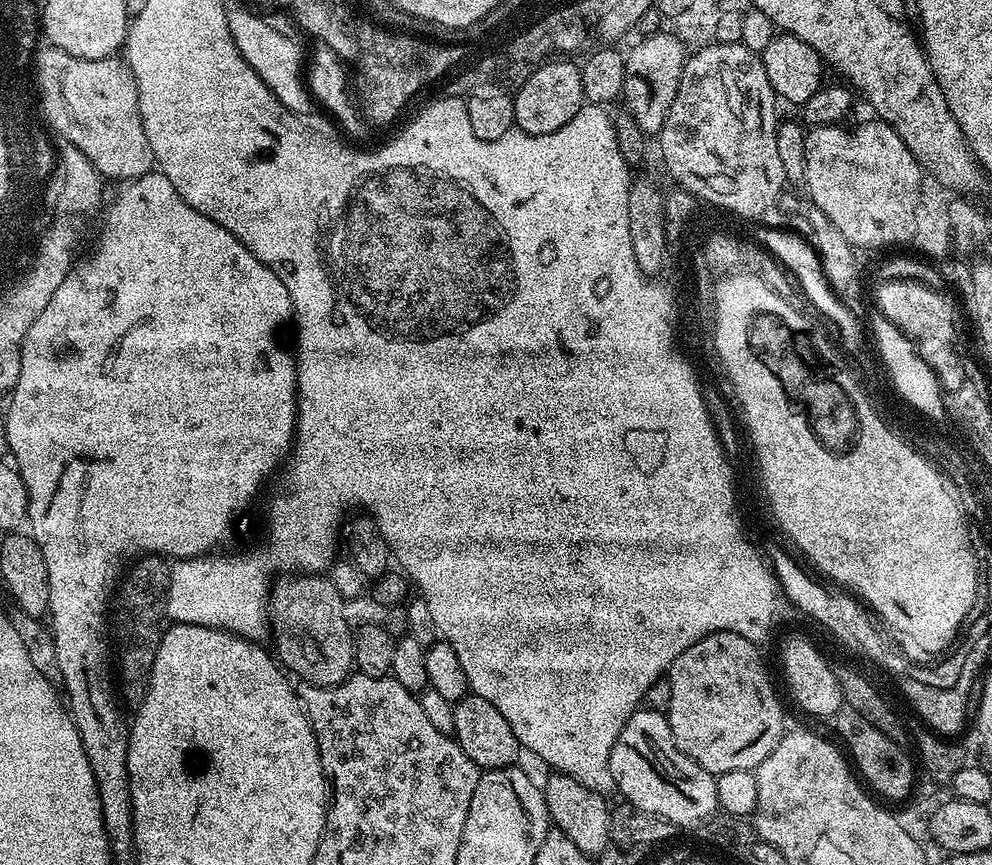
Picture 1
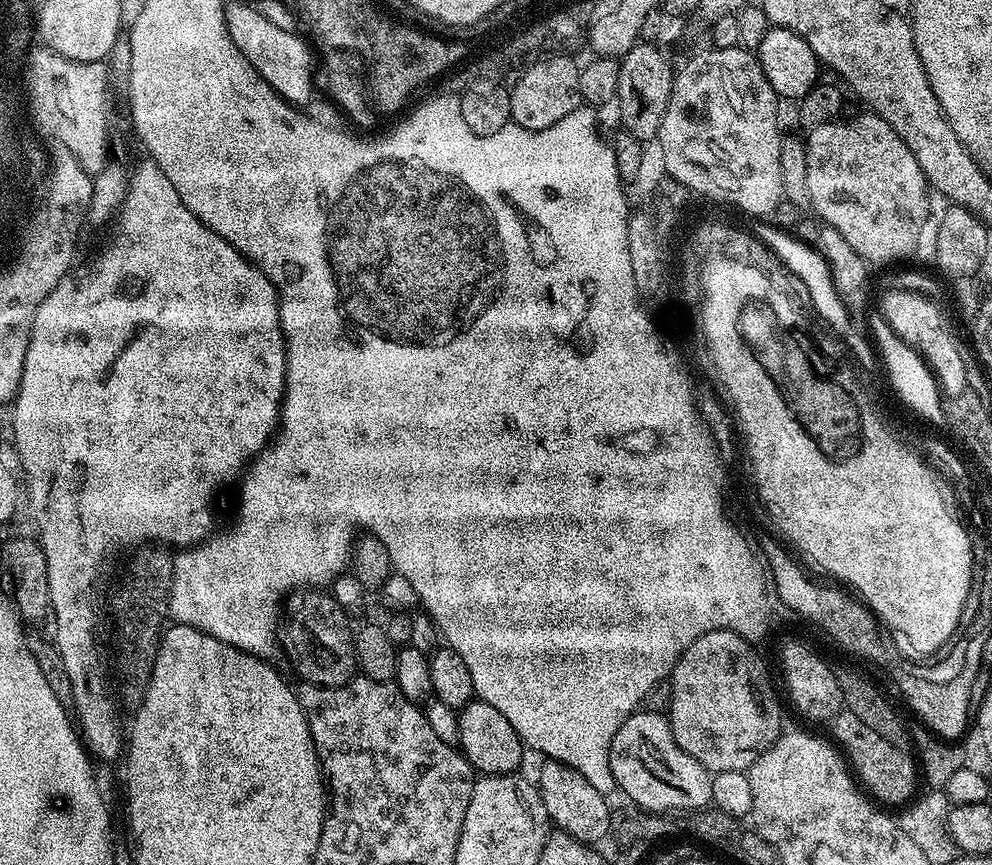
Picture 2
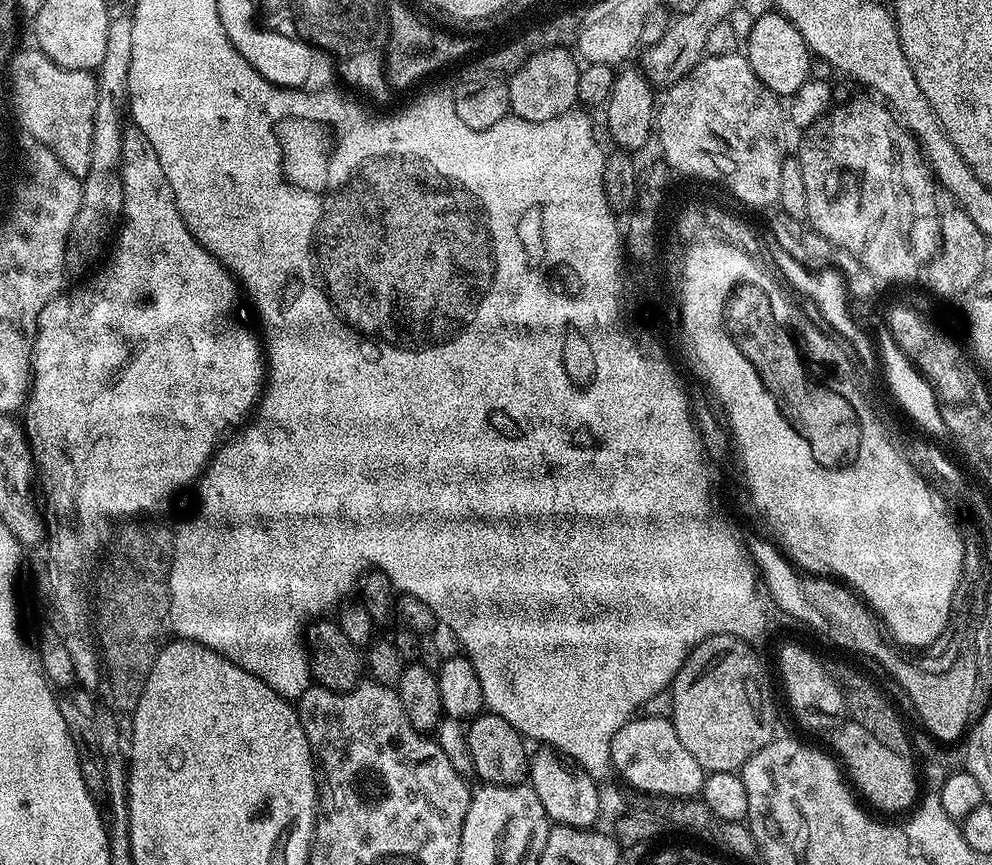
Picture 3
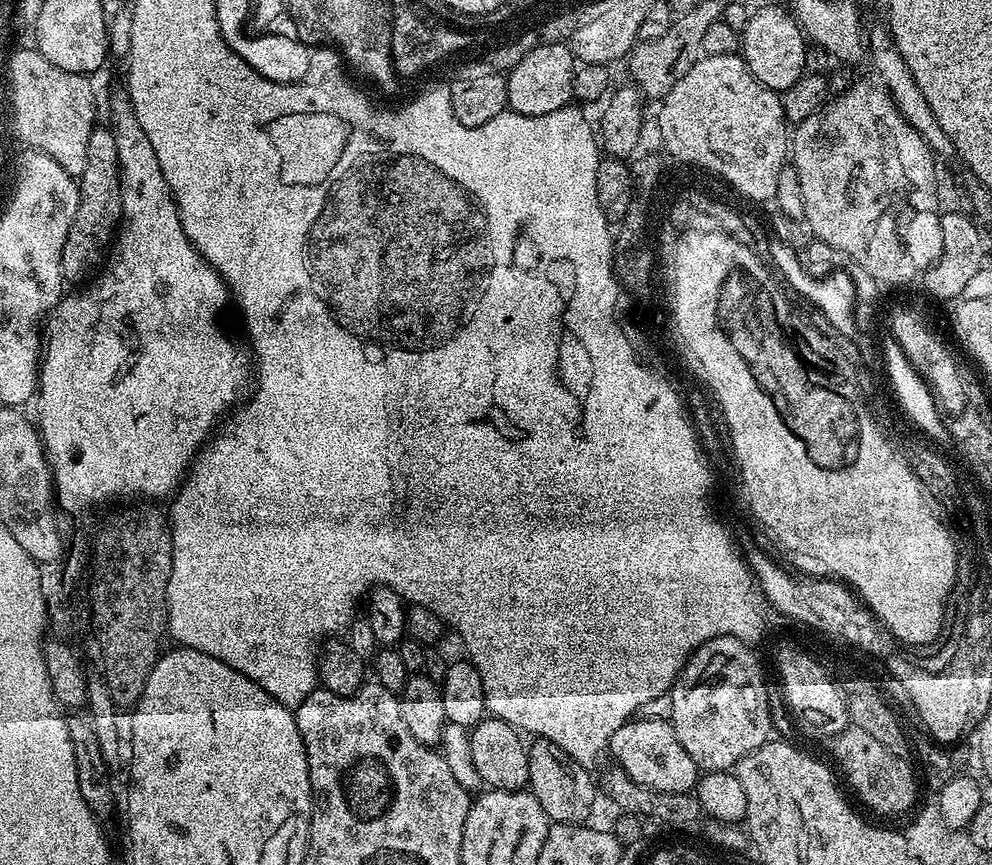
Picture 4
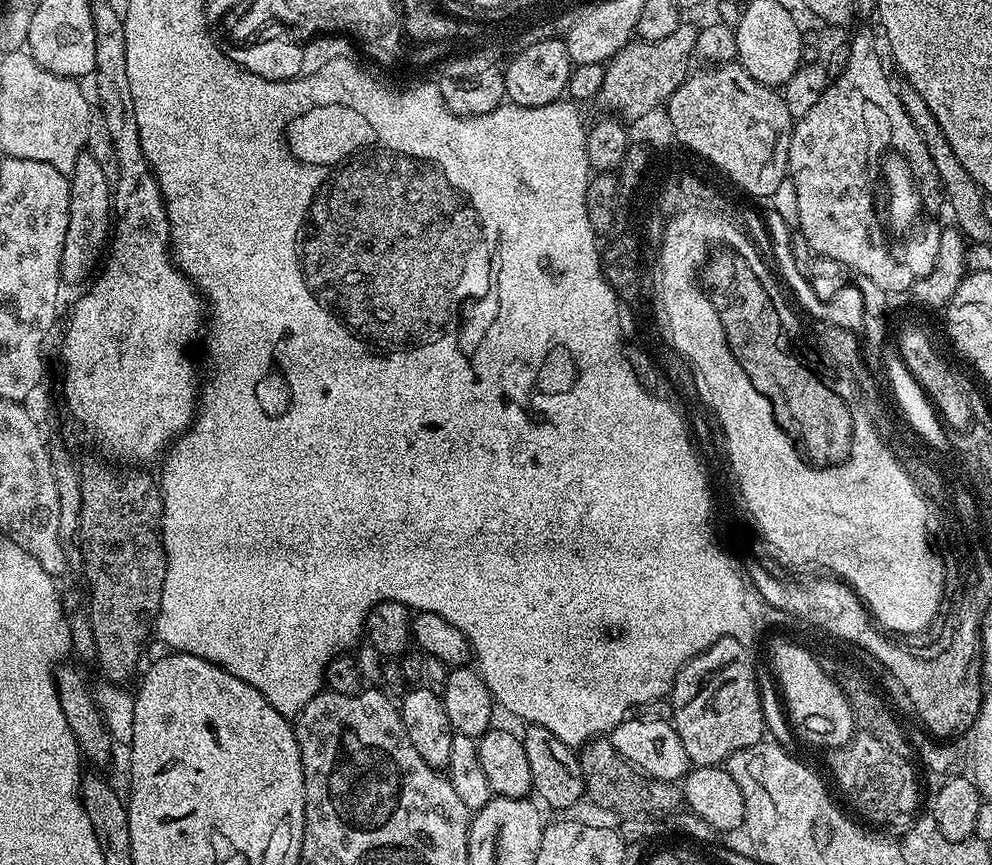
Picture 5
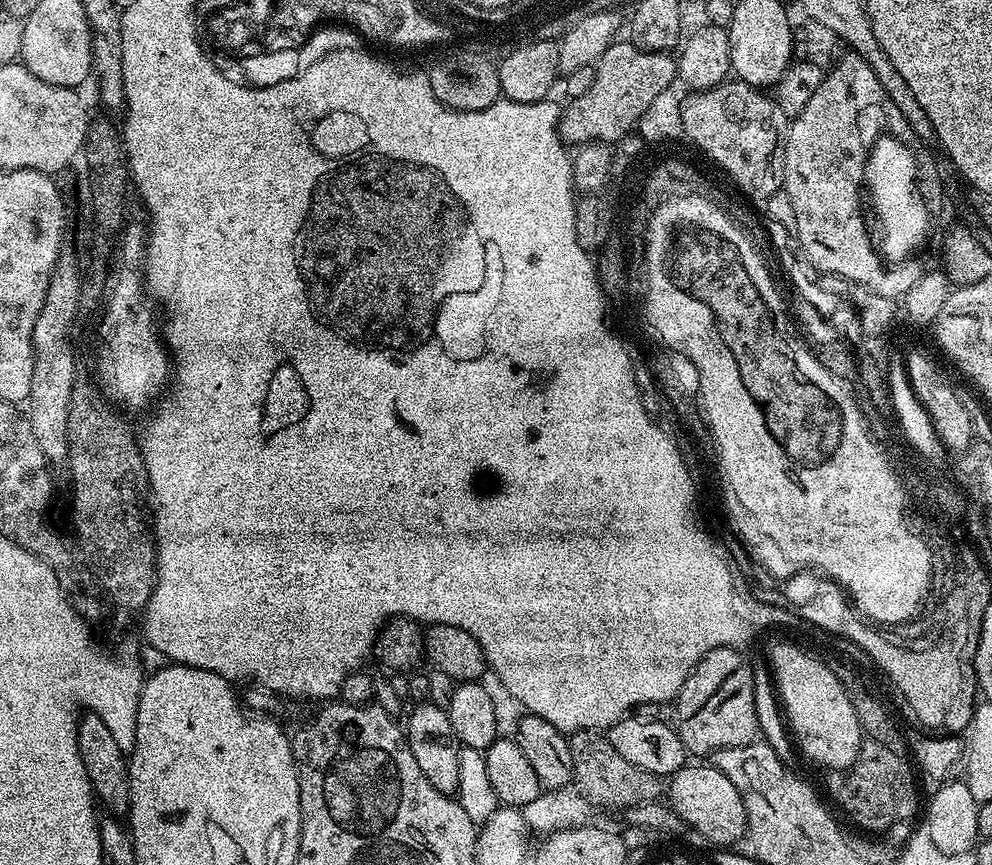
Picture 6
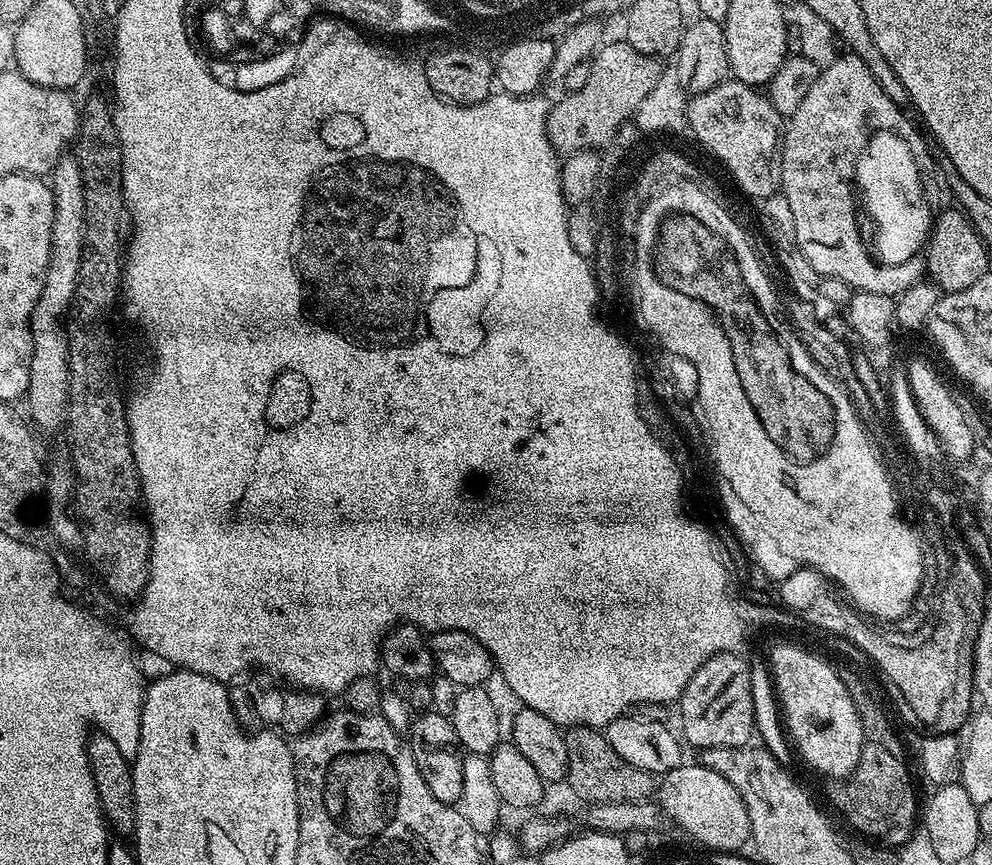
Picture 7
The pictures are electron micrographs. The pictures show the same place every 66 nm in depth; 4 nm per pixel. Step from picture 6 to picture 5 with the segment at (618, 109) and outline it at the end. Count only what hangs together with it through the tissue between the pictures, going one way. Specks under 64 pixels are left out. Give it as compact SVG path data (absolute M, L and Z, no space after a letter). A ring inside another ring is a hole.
M681 22L668 38L661 41L630 42L607 61L604 69L604 100L621 108L628 116L646 112L662 96L679 84L684 68L694 63L697 29Z

